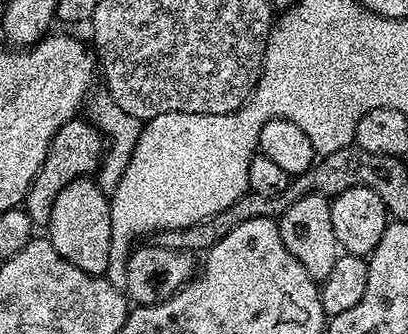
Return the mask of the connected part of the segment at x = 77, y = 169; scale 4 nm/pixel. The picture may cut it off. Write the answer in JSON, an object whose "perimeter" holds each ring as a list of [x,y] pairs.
{"perimeter":[[[76,119],[65,123],[61,131],[53,135],[49,151],[45,155],[45,163],[41,163],[41,169],[37,171],[22,204],[22,208],[26,209],[29,215],[32,226],[47,227],[50,223],[50,212],[53,211],[54,200],[57,199],[61,189],[70,181],[94,174],[99,169],[104,154],[105,137],[91,124],[90,120]]]}

